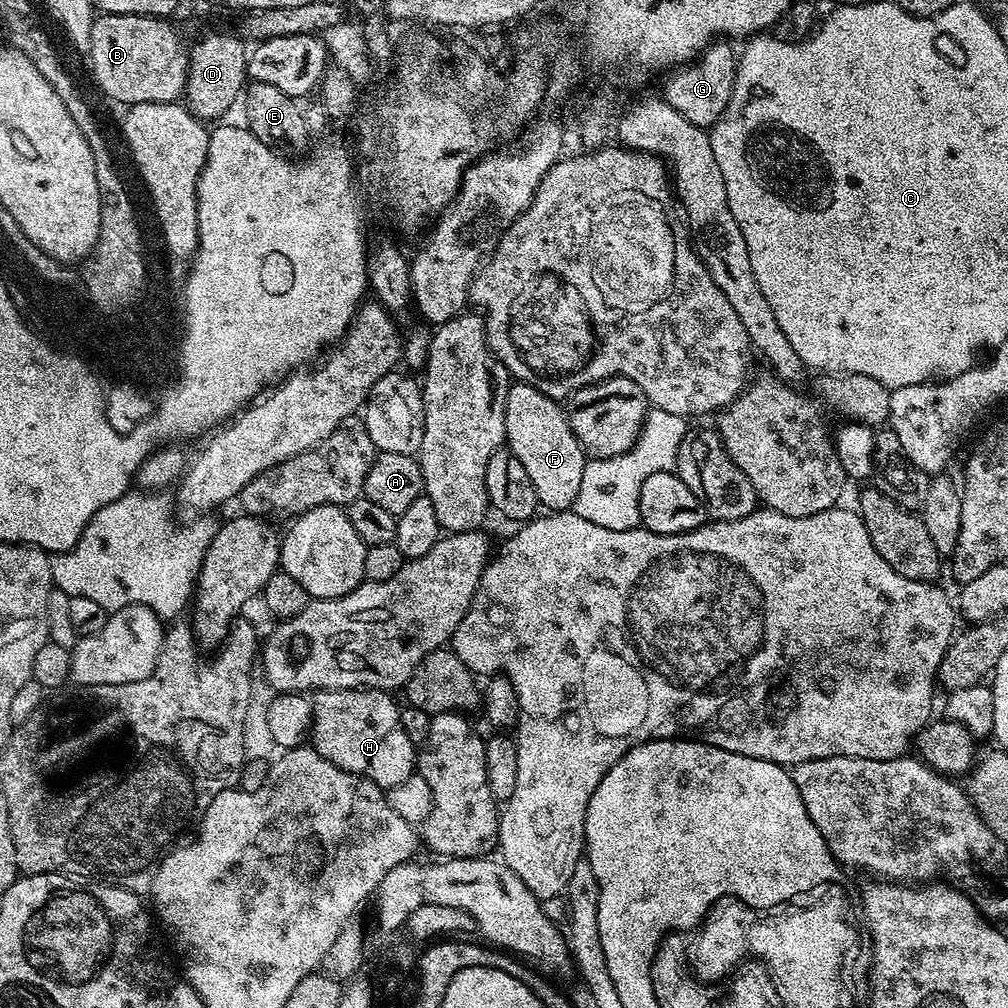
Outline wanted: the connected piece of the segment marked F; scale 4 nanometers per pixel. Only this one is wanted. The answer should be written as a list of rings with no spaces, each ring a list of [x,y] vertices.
[[[509,383],[504,439],[506,447],[514,454],[514,458],[518,458],[518,462],[522,462],[526,475],[530,477],[537,505],[549,513],[569,511],[574,498],[578,498],[586,453],[574,430],[570,430],[568,414],[561,401],[550,399],[529,384]]]

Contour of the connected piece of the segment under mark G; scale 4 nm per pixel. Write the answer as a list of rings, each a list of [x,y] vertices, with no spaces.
[[[713,42],[700,53],[694,60],[681,64],[669,71],[663,77],[664,92],[662,98],[682,118],[687,118],[689,122],[694,122],[694,126],[708,130],[719,120],[726,110],[726,106],[732,97],[734,82],[736,81],[736,65],[738,63],[737,53],[732,53],[732,48],[728,42]]]

